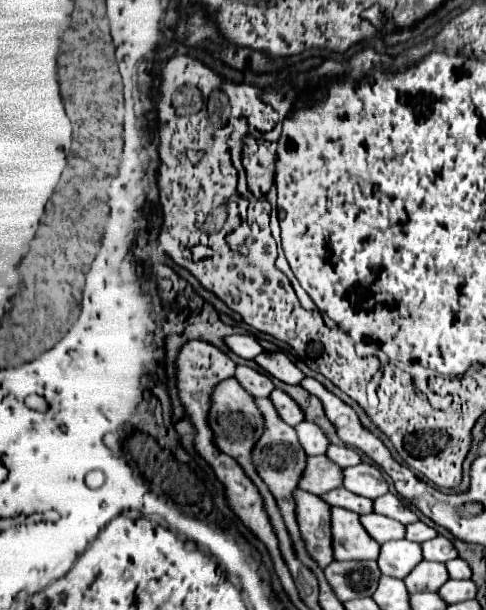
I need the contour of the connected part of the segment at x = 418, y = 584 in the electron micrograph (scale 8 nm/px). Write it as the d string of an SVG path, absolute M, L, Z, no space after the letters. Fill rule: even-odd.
M422 561L418 563L406 577L406 589L410 593L420 593L420 591L438 591L442 583L448 581L446 567L442 563L432 563L432 561Z

